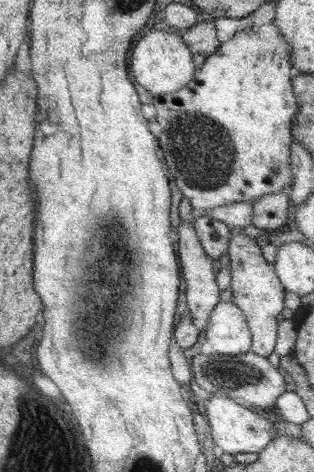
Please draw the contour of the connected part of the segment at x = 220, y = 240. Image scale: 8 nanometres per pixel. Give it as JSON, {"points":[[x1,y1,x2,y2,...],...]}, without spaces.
{"points":[[208,215,197,218,193,226,208,257,218,260,227,251,231,228]]}

